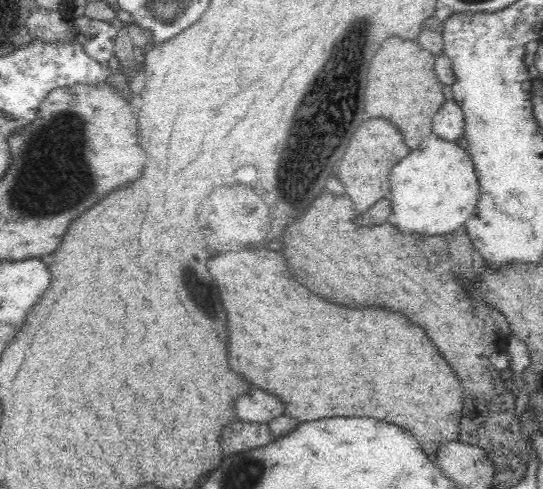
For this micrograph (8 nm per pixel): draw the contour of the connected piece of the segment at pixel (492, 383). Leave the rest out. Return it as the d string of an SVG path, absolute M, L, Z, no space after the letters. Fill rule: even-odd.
M325 190L319 200L313 200L313 206L307 208L297 220L293 220L283 232L281 252L291 274L297 280L303 280L305 286L309 282L315 282L317 288L311 292L329 302L345 306L377 304L401 312L413 322L419 322L431 334L443 358L449 362L449 366L455 370L457 378L465 386L459 441L472 445L473 420L477 420L477 424L483 424L485 416L489 416L487 426L481 428L487 432L487 436L489 430L491 434L497 432L499 422L503 422L503 426L507 426L507 422L515 424L515 400L513 406L509 406L509 414L497 414L497 410L507 408L507 404L499 404L499 396L515 394L507 394L507 388L500 385L502 377L499 371L489 361L491 354L498 350L499 340L509 336L510 324L506 316L496 308L473 298L463 284L460 284L461 279L467 279L465 283L475 281L478 269L483 264L469 239L465 225L447 235L429 236L401 233L391 220L377 226L361 227L353 221L356 216L351 198L347 194L333 196ZM377 272L379 282L383 286L387 284L389 288L377 286Z

